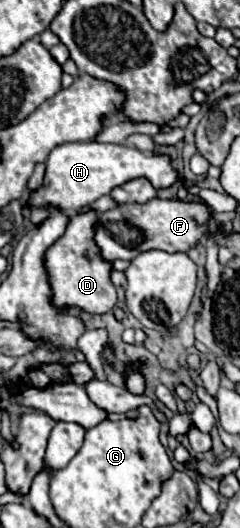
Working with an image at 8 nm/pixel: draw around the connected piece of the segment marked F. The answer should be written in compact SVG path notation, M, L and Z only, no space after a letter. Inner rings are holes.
M152 199L148 203L134 203L134 205L118 205L98 217L94 229L94 243L98 253L104 261L124 259L130 261L138 253L148 249L160 249L168 253L188 251L208 233L208 217L210 207L202 203L182 203L182 201L166 201L166 199Z

